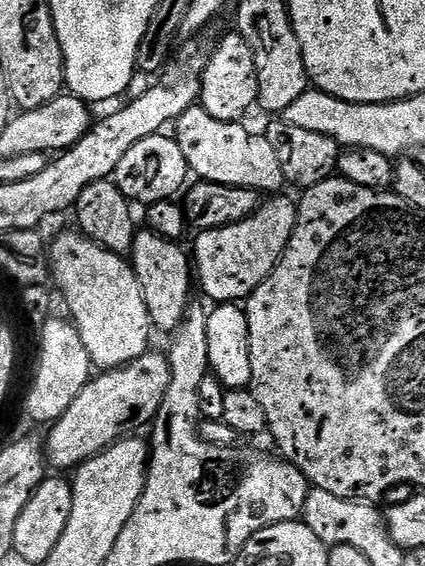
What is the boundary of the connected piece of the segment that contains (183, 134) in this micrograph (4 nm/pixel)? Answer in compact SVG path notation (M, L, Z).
M198 103L179 115L175 122L175 139L194 178L231 187L256 189L262 195L276 194L280 190L277 188L286 184L286 179L275 150L260 132L248 133L243 126L236 121L220 121L215 119L215 115L207 115L205 108Z

